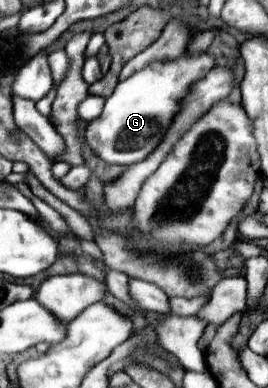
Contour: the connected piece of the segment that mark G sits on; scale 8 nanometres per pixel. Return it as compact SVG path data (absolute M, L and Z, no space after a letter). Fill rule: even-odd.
M208 53L202 55L180 55L176 61L152 63L132 77L120 81L114 93L106 99L100 117L88 121L84 137L92 153L116 165L132 165L142 161L164 137L174 113L178 111L180 99L188 93L190 85L204 77L214 67L214 57Z

